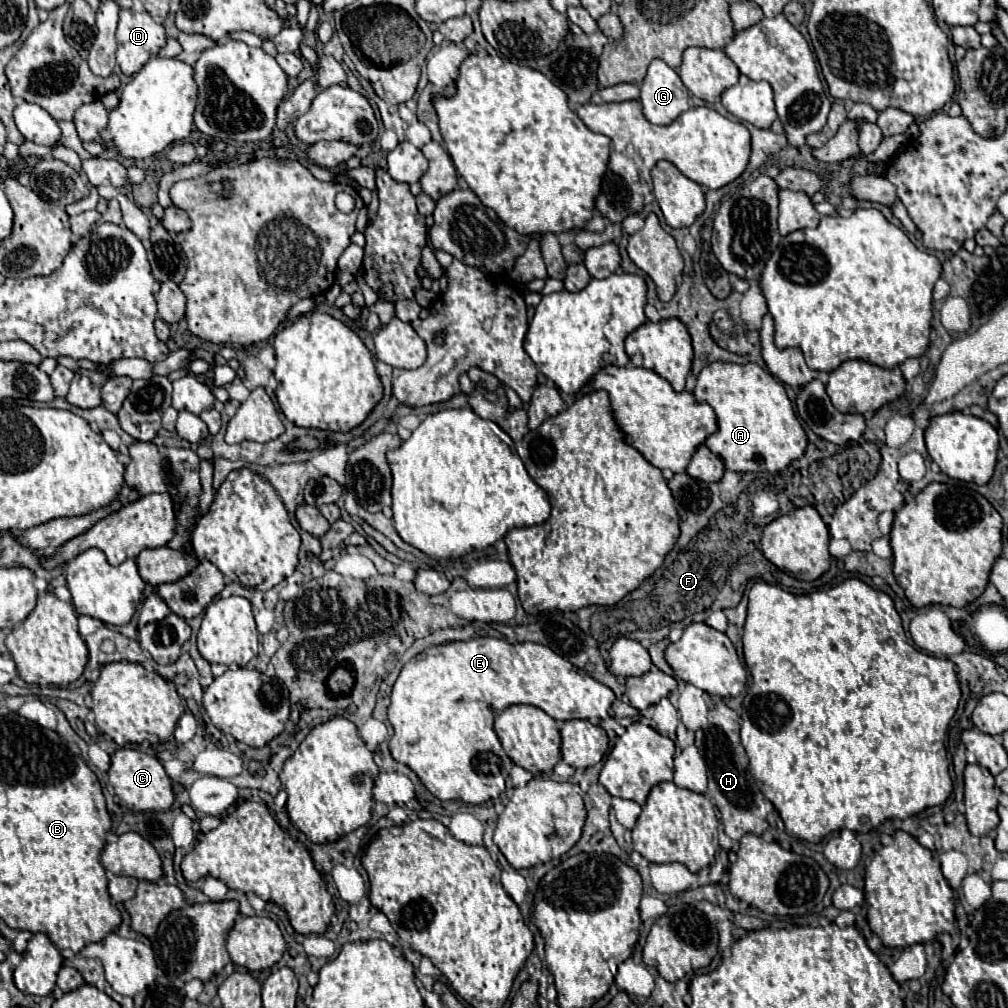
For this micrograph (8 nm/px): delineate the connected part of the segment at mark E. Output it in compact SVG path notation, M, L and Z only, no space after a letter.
M476 637L472 641L436 645L410 659L392 687L388 721L394 727L394 735L390 739L390 753L394 761L408 765L434 797L478 805L496 799L504 791L504 781L512 767L492 727L496 713L508 705L526 703L540 707L556 721L586 719L596 722L609 715L614 700L612 689L540 643L512 645L494 637Z

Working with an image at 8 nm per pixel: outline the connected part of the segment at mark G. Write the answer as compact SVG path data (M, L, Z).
M662 59L648 65L648 73L640 87L640 103L644 115L654 125L670 125L680 113L690 109L690 93L678 73Z

